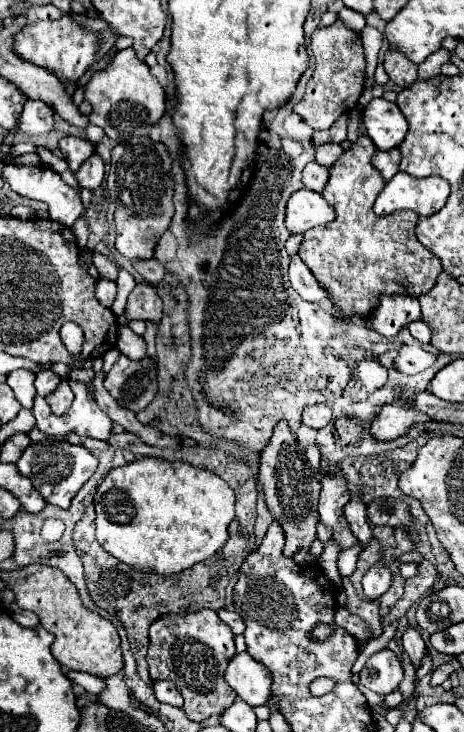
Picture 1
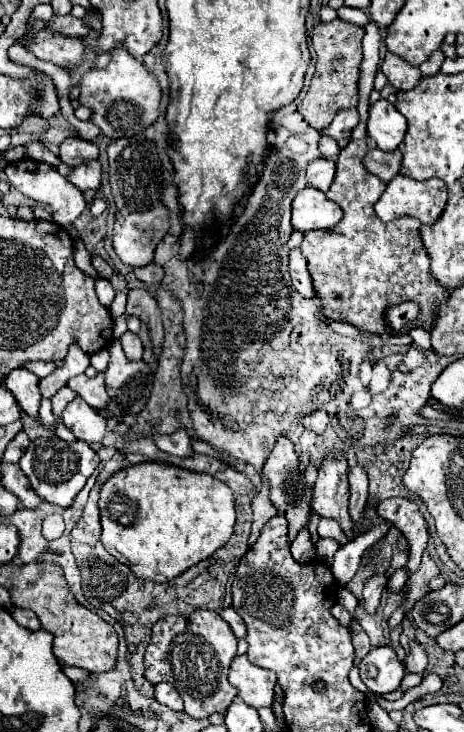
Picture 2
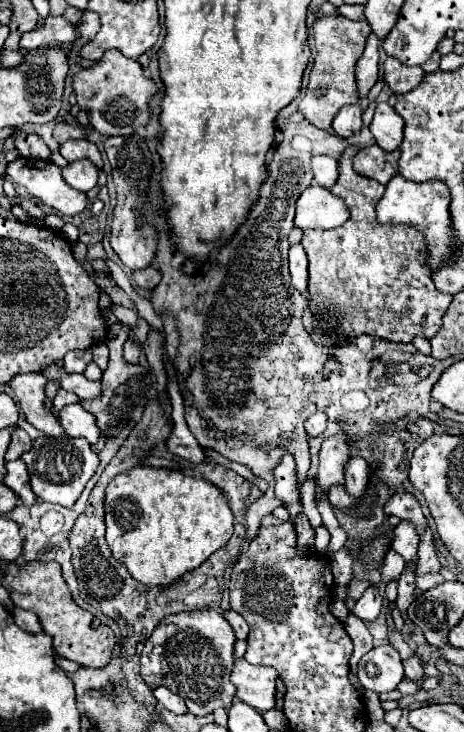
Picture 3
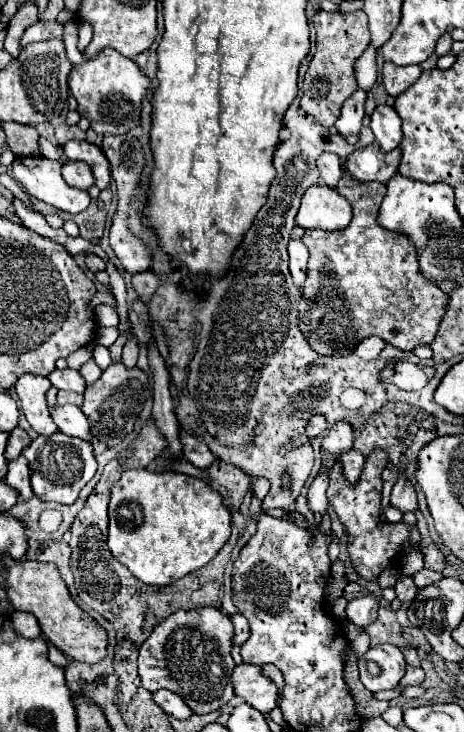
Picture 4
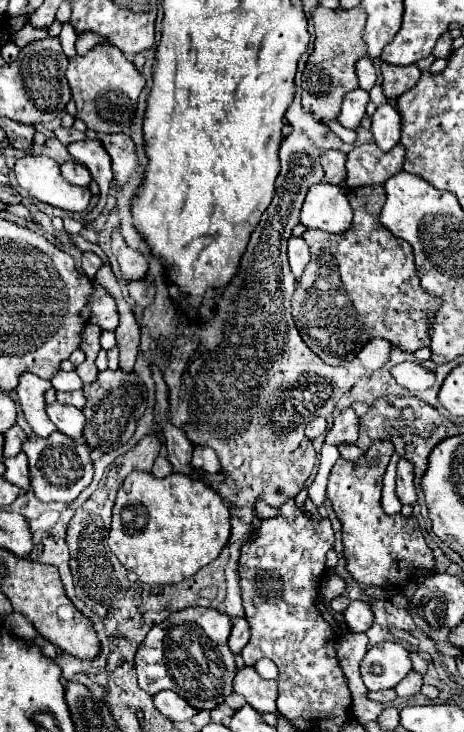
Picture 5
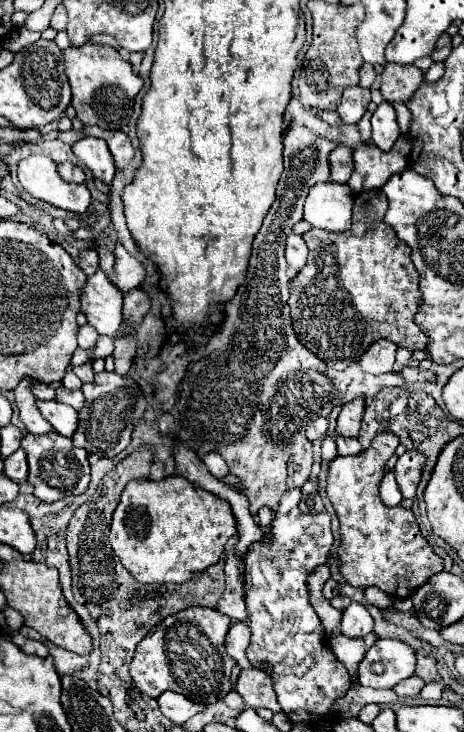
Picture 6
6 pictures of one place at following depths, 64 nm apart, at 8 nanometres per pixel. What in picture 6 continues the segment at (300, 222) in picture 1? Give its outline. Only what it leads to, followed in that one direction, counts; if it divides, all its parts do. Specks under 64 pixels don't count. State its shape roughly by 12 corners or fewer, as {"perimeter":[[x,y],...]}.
{"perimeter":[[348,184],[310,188],[304,220],[344,232],[352,218]]}

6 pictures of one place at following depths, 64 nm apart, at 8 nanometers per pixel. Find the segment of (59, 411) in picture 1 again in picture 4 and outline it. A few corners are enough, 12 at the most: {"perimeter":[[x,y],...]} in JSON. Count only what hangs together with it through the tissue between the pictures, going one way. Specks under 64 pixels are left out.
{"perimeter":[[58,392],[58,406],[76,404],[82,406],[82,394]]}

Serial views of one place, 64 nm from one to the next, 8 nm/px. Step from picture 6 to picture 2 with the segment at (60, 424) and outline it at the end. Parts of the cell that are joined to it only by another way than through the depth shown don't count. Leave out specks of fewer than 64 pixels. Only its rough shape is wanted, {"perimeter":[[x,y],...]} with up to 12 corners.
{"perimeter":[[80,396],[62,424],[84,442],[102,442],[108,420]]}

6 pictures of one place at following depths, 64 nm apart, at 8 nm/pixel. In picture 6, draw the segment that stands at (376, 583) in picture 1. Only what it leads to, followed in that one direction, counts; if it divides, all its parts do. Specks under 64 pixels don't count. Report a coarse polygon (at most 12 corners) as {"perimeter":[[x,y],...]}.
{"perimeter":[[358,602],[342,612],[342,634],[366,636],[374,620]]}

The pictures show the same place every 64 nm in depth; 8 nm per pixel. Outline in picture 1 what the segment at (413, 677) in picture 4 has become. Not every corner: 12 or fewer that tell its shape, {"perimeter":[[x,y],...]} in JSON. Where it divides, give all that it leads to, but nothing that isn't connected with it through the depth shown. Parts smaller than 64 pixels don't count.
{"perimeter":[[408,624],[402,634],[402,648],[418,666],[424,644],[418,628]]}

